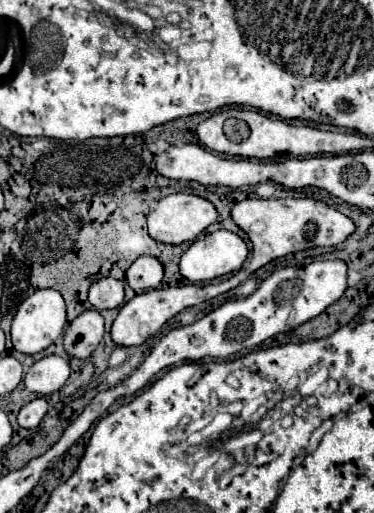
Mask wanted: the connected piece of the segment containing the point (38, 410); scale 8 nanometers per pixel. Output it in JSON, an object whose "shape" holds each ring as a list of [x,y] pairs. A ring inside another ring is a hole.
{"shape":[[[35,398],[19,410],[17,422],[19,422],[21,428],[37,428],[45,414],[47,414],[47,400],[45,398]]]}

